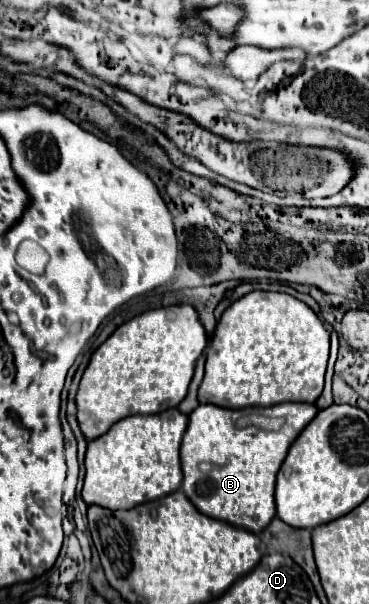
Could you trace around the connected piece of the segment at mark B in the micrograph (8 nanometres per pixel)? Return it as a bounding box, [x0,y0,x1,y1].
[182,403,318,535]

